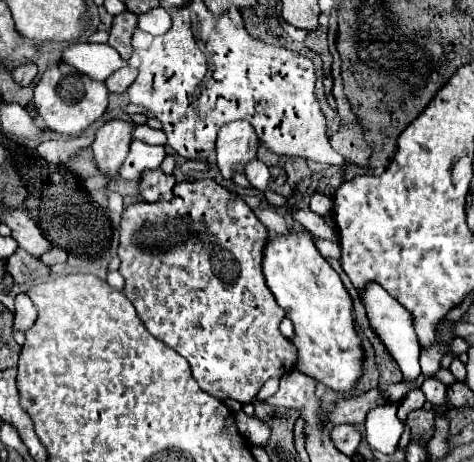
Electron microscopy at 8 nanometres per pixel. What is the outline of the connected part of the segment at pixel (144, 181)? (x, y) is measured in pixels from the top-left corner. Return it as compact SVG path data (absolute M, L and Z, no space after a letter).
M160 168L158 170L146 170L146 174L142 174L142 178L140 178L138 194L146 202L170 200L174 184L176 184L176 178L172 174L164 174Z

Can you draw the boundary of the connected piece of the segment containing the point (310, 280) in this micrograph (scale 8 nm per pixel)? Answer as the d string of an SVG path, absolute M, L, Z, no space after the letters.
M302 228L302 230L290 230L282 236L270 238L264 248L262 272L264 272L266 284L272 290L276 302L286 310L286 316L294 324L296 336L292 342L298 348L296 368L300 372L312 376L314 380L326 384L332 390L340 390L340 392L350 390L356 384L356 380L362 376L362 346L360 346L360 338L356 336L356 330L354 330L352 298L350 298L348 290L344 288L338 272L318 252L318 248L314 244L314 236L306 228Z

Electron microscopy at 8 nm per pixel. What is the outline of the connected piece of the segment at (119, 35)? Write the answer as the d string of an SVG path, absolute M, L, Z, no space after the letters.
M126 10L126 12L118 14L118 16L114 16L108 44L118 50L118 54L122 56L122 60L128 60L130 54L132 54L130 38L132 38L134 28L136 28L136 14L132 14L132 12Z

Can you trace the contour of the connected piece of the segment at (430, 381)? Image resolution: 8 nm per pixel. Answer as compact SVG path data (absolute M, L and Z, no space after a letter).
M426 378L426 380L422 382L420 390L426 394L426 400L432 402L434 406L444 404L444 400L446 400L446 384L442 384L442 382L436 380L436 378Z

